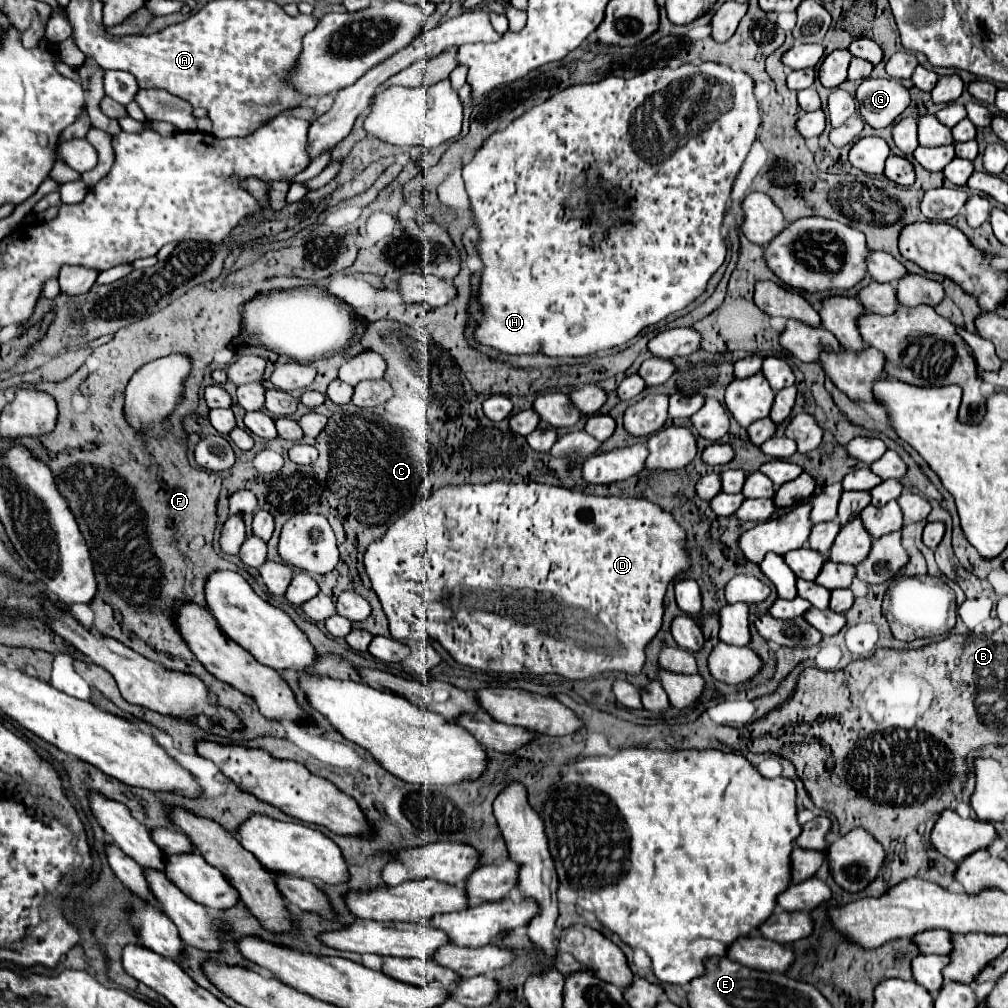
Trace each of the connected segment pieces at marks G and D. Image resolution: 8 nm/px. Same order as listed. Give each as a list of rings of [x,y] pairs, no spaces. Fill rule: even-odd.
[[[867,77],[857,87],[855,99],[859,103],[861,117],[871,127],[891,125],[909,105],[909,91],[895,79]]]
[[[479,483],[441,487],[439,491],[421,499],[413,509],[409,509],[409,513],[399,517],[387,529],[383,539],[373,541],[365,553],[365,569],[373,583],[373,591],[377,593],[389,619],[389,631],[393,639],[417,641],[417,631],[425,631],[431,639],[441,643],[441,647],[461,665],[497,673],[559,673],[567,679],[587,679],[603,671],[625,671],[631,675],[639,673],[645,663],[645,645],[661,629],[663,597],[667,585],[677,577],[677,573],[687,567],[689,559],[685,553],[685,531],[661,507],[645,499],[595,497],[541,483]]]

